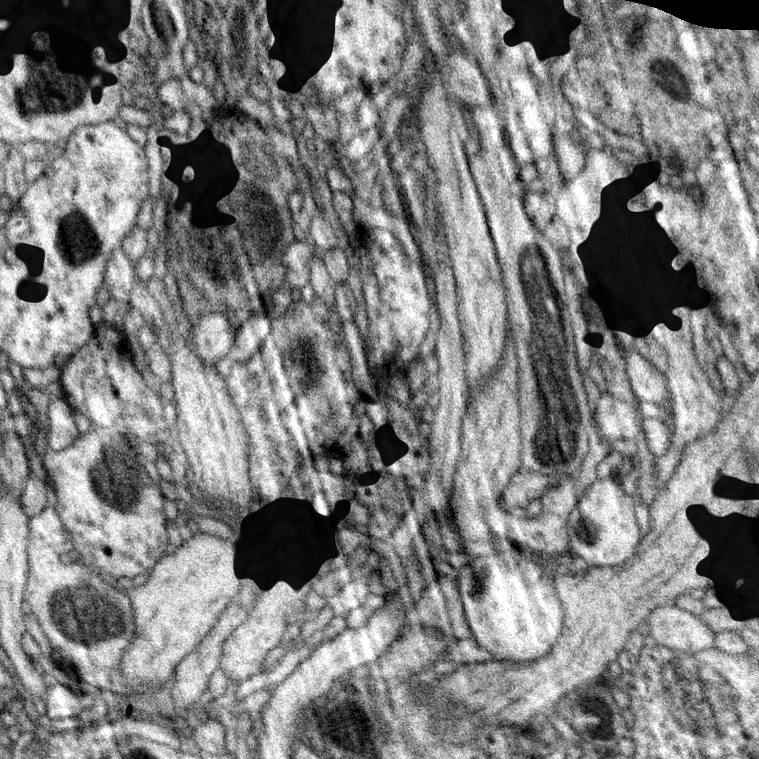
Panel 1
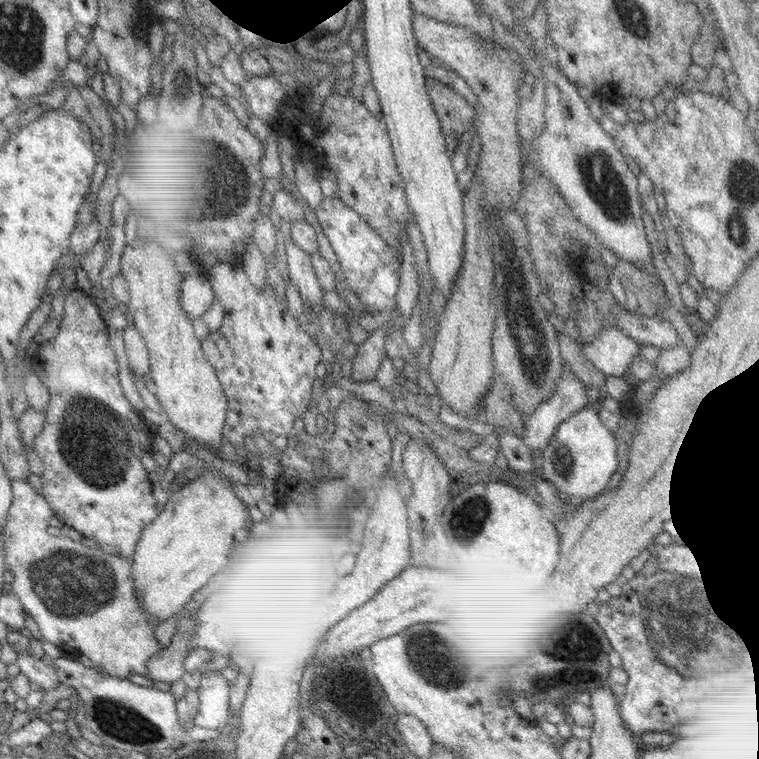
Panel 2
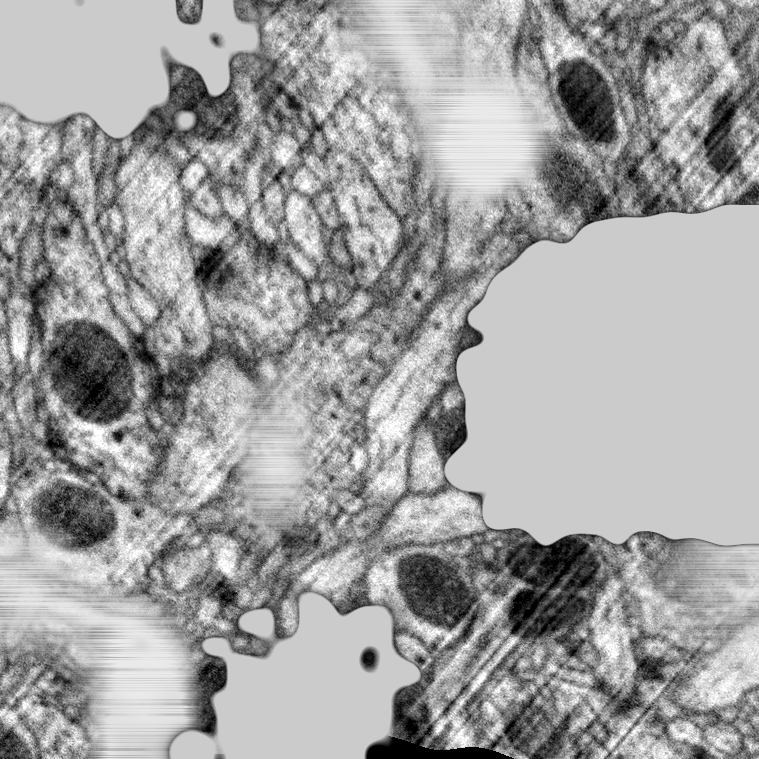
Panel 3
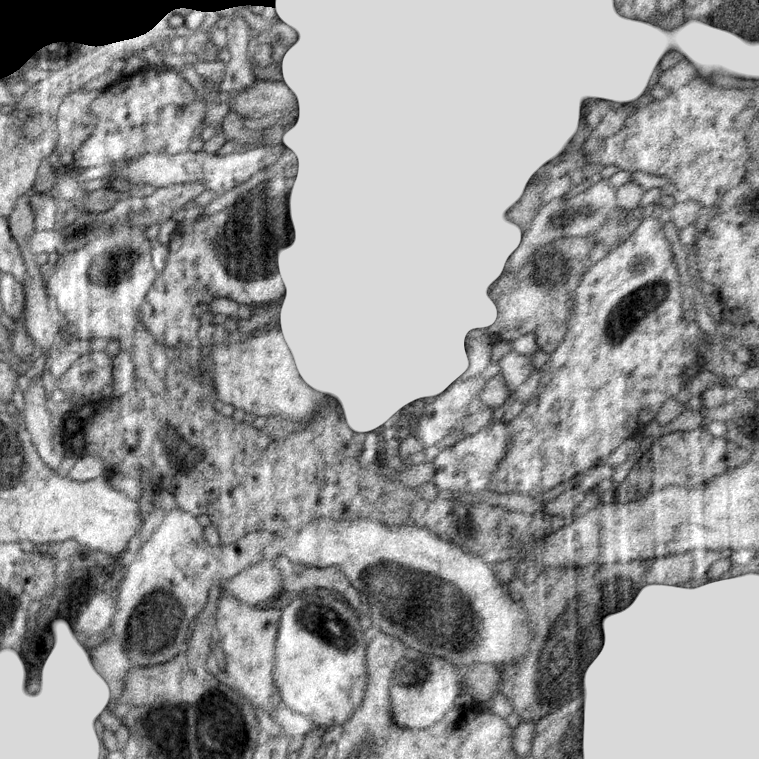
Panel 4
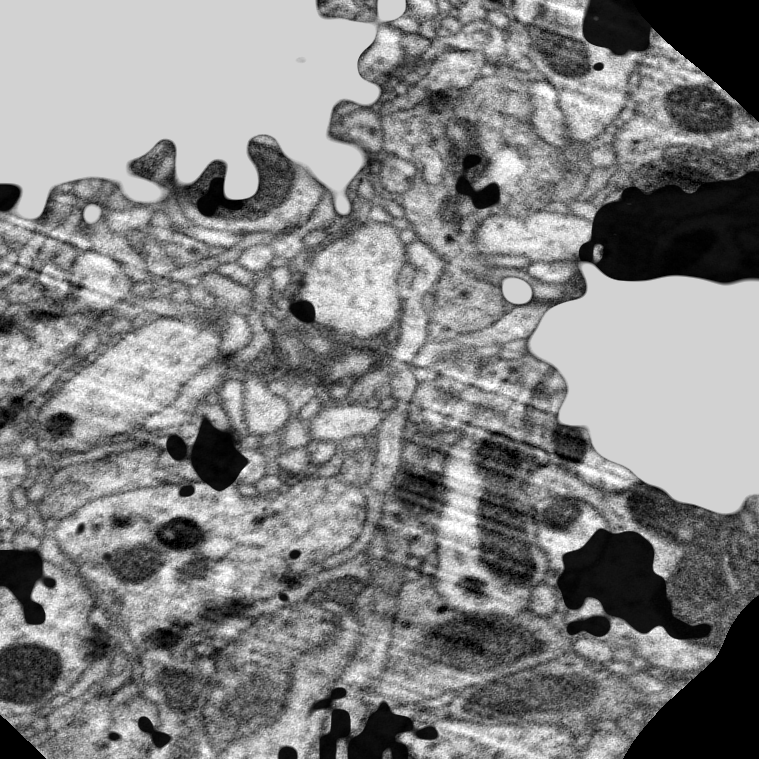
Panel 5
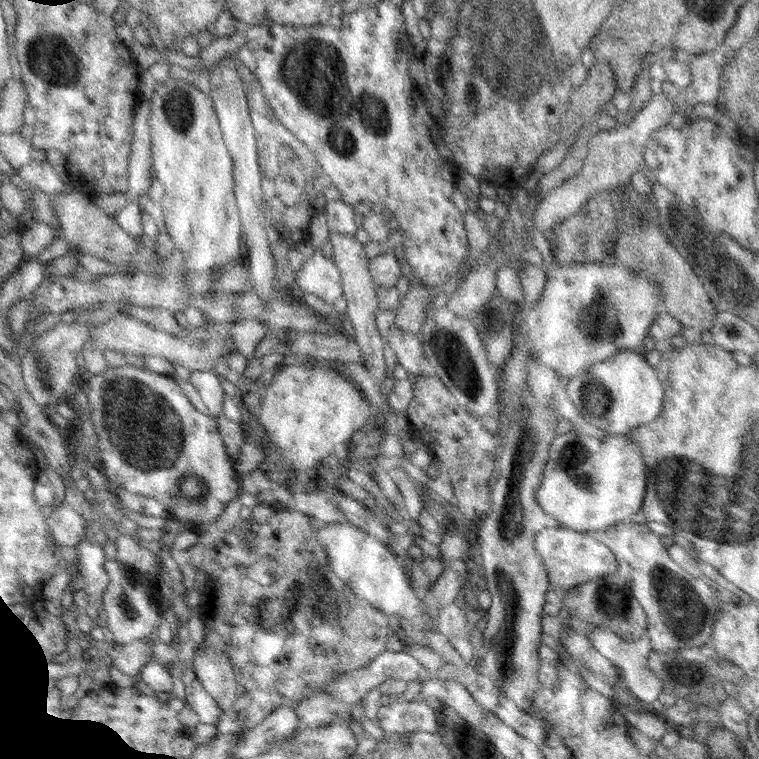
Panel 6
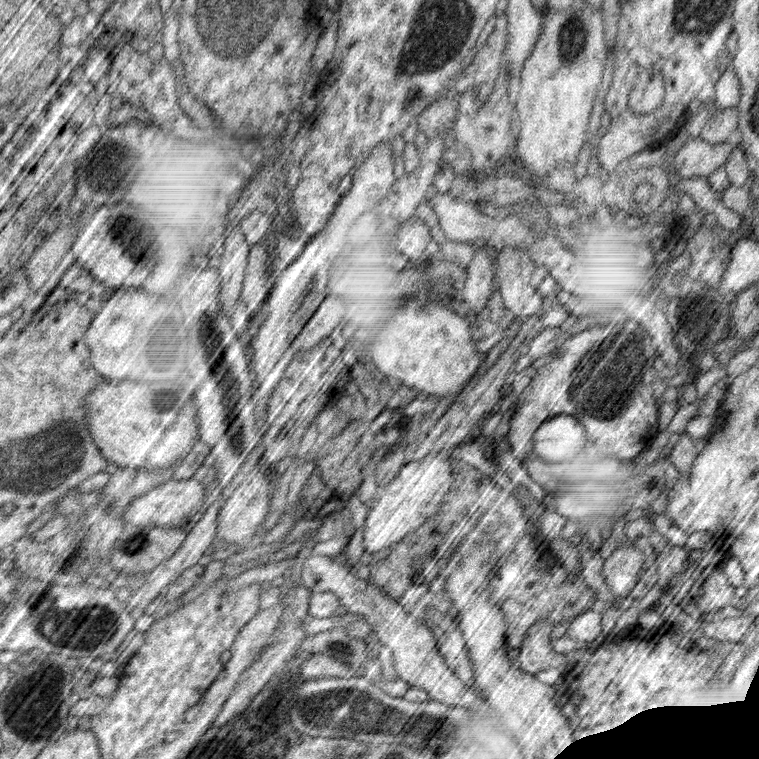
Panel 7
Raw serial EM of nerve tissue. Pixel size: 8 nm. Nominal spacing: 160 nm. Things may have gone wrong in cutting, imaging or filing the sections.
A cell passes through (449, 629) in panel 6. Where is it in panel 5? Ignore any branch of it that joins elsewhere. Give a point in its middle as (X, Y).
(563, 272)

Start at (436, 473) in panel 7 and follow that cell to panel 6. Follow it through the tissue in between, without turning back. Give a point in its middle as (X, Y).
(371, 571)

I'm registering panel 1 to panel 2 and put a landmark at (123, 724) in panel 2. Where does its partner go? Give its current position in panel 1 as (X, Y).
(126, 754)

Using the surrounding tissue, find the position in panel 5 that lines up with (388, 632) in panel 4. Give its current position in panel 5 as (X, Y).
(544, 472)

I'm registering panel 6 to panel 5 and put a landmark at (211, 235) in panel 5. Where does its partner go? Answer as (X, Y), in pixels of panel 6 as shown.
(159, 368)

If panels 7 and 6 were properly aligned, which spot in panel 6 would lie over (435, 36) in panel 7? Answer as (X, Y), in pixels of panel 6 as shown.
(312, 84)

